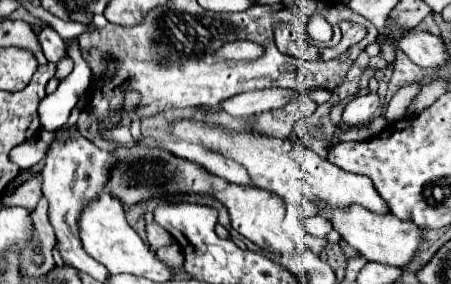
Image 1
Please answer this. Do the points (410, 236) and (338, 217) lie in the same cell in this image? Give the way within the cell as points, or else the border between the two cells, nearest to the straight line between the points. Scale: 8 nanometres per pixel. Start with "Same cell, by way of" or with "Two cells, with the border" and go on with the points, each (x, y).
Same cell, by way of (369, 235)

